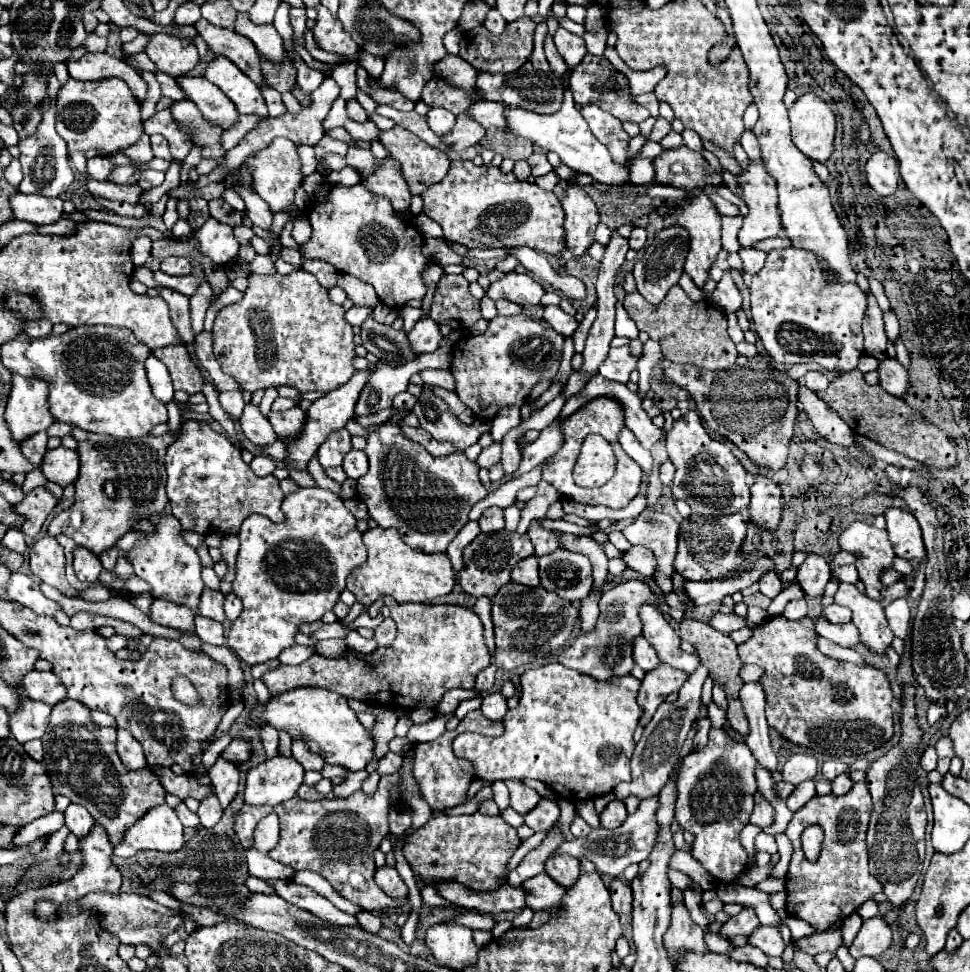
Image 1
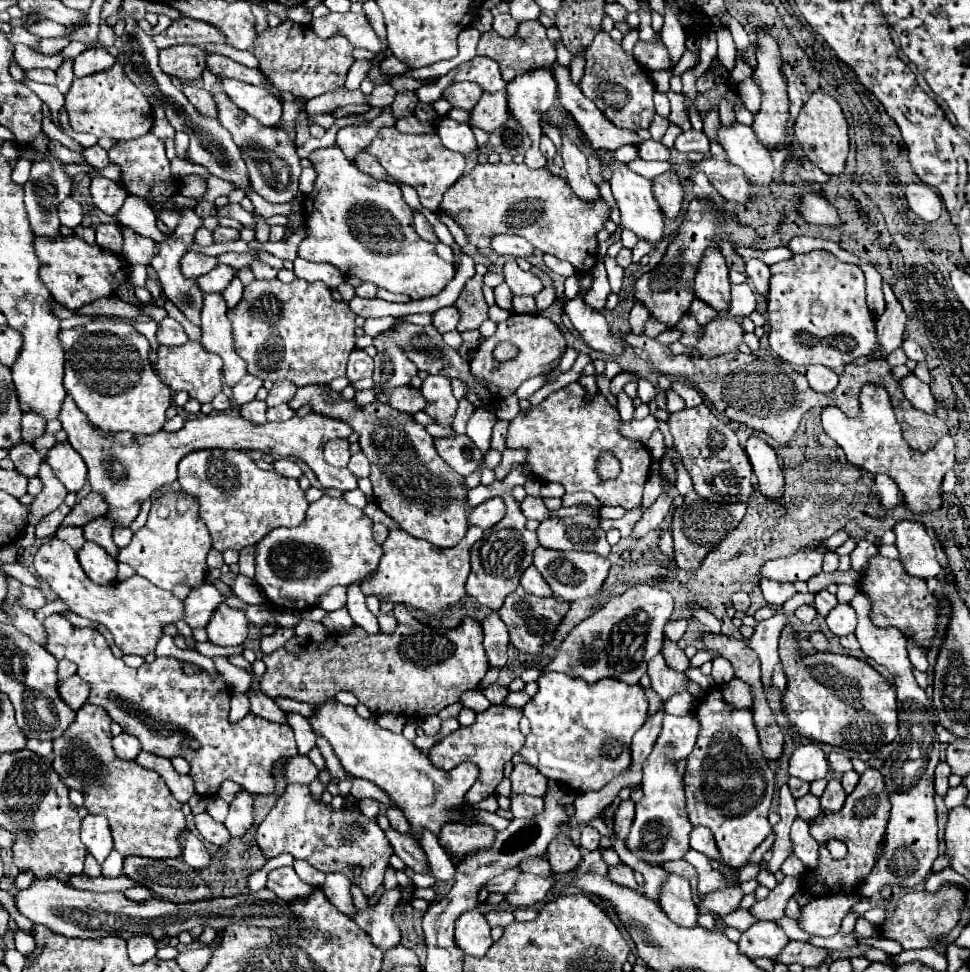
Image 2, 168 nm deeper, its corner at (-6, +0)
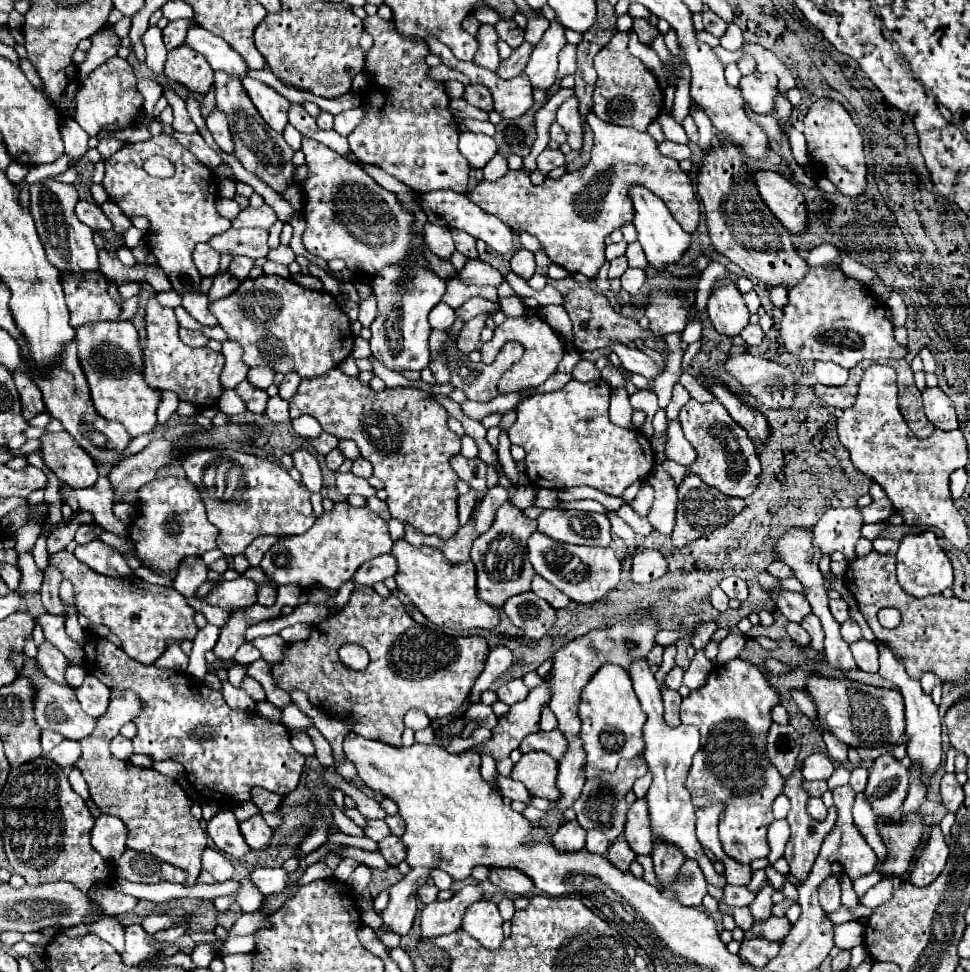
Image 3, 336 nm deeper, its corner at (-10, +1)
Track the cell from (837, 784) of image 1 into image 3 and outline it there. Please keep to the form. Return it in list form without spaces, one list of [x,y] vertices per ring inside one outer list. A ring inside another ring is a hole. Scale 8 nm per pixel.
[[[856,766],[852,770],[852,776],[850,776],[850,786],[854,792],[862,792],[866,788],[866,782],[868,782],[868,770],[862,768],[862,766]]]

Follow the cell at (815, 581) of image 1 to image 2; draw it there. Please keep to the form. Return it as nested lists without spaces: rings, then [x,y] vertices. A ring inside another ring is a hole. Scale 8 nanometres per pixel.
[[[820,591],[820,593],[816,593],[814,607],[816,607],[816,611],[818,611],[822,617],[826,617],[836,605],[838,605],[838,599],[836,599],[832,593],[828,593],[828,591]]]

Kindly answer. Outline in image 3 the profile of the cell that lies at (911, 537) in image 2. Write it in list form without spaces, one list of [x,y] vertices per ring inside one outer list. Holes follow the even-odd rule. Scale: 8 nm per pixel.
[[[934,532],[906,534],[900,540],[896,560],[898,560],[898,582],[912,596],[922,598],[930,594],[942,594],[946,588],[952,586],[952,564],[944,550],[938,546],[938,538],[934,536]]]

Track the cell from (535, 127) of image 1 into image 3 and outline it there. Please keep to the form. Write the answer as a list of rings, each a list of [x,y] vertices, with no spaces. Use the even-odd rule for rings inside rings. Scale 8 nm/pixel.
[[[630,186],[628,194],[630,194],[630,200],[634,204],[634,226],[638,230],[638,242],[644,248],[646,260],[656,268],[662,268],[664,264],[676,262],[682,256],[682,252],[688,250],[690,234],[686,234],[680,228],[680,224],[674,220],[674,216],[666,208],[666,204],[654,192],[646,190],[644,186]]]

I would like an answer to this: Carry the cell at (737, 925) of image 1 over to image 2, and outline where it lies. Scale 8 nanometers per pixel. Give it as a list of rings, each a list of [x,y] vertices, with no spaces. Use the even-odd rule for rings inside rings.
[[[784,877],[774,891],[770,891],[770,895],[764,901],[758,901],[750,911],[754,917],[758,919],[780,919],[784,917],[784,909],[786,903],[790,901],[790,897],[794,897],[794,893],[800,889],[800,877]]]

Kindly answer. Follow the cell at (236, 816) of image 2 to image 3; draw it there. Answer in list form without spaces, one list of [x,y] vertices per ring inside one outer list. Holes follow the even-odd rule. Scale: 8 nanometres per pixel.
[[[252,814],[248,820],[240,822],[240,834],[244,836],[246,844],[252,848],[264,848],[270,844],[272,828],[264,822],[262,814]]]

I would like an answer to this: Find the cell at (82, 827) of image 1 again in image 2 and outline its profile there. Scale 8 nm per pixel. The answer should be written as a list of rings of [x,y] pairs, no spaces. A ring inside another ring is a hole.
[[[88,815],[82,821],[82,843],[86,845],[88,853],[98,861],[104,863],[110,851],[114,849],[112,833],[108,819],[102,815]]]

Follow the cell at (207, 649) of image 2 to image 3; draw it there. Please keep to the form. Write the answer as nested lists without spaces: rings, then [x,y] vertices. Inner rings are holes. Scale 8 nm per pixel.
[[[251,642],[244,643],[236,652],[234,660],[238,664],[250,664],[261,658],[260,651]]]

